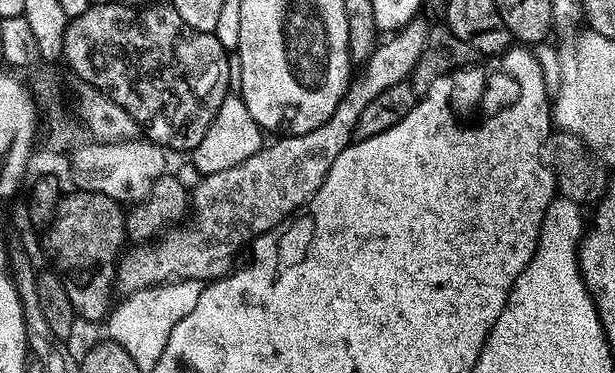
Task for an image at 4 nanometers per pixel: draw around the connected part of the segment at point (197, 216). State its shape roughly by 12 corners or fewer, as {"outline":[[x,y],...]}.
{"outline":[[427,28],[388,35],[327,123],[202,177],[184,232],[135,246],[124,289],[226,276],[296,215],[361,110],[414,73]]}

